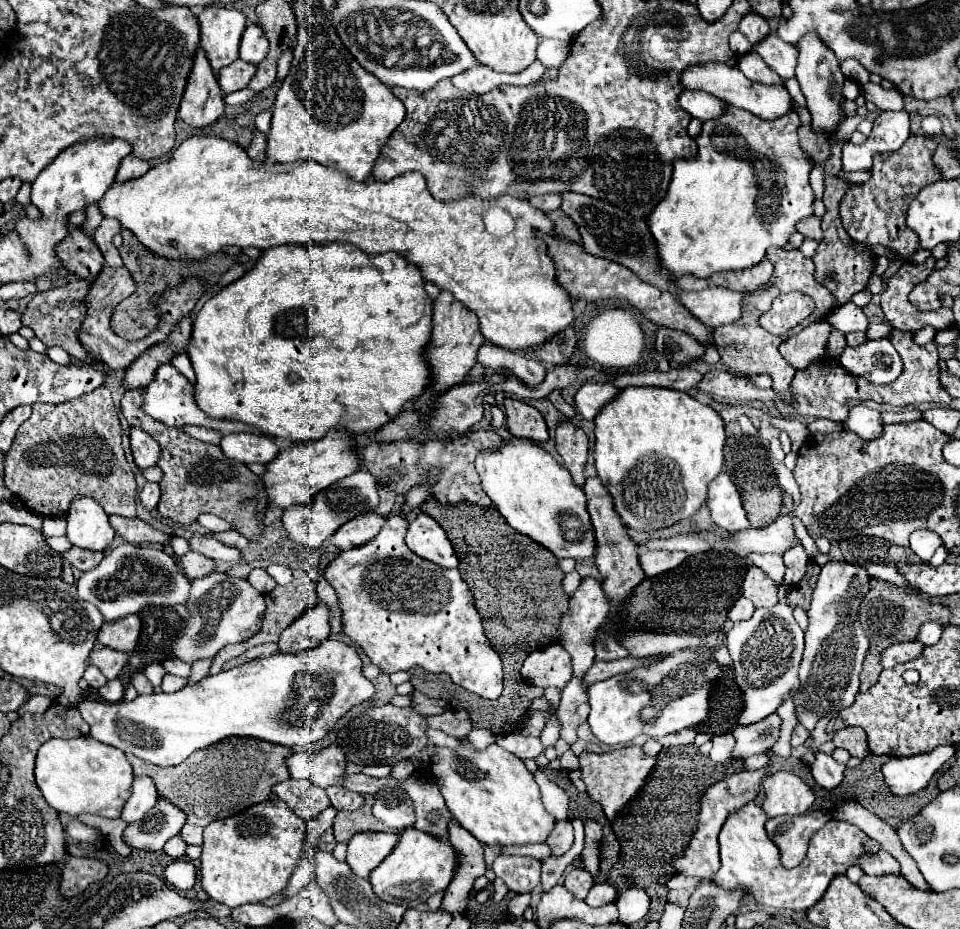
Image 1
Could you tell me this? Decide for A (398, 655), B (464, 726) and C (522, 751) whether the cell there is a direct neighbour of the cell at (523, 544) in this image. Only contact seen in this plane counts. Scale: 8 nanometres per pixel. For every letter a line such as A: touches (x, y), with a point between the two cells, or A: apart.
A: touches (485, 634)
B: touches (465, 712)
C: touches (506, 734)

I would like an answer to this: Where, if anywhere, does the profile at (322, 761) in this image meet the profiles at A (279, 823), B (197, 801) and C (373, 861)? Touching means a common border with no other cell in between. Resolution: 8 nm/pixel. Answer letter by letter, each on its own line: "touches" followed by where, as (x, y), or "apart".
A: apart
B: touches (287, 765)
C: apart

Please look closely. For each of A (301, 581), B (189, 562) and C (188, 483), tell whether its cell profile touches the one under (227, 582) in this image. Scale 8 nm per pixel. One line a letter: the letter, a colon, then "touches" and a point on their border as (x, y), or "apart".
A: touches (252, 634)
B: touches (204, 576)
C: apart

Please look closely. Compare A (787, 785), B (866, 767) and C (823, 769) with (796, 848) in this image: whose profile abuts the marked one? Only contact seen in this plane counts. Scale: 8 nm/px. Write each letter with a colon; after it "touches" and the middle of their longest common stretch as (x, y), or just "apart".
A: touches (790, 815)
B: touches (822, 810)
C: apart

